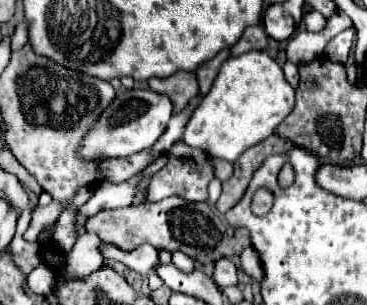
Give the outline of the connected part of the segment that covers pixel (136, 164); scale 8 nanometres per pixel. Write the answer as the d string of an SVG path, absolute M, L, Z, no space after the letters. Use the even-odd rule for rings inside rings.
M144 149L140 153L124 157L124 159L108 159L102 165L104 179L108 179L112 183L122 183L122 181L130 179L132 175L136 175L140 169L144 169L150 163L150 155L152 155L152 149Z

